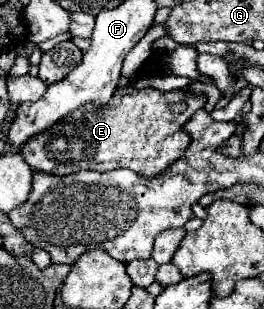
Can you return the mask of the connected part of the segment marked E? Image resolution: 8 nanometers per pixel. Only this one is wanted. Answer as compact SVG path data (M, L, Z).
M146 87L136 93L120 95L114 105L102 109L86 105L62 117L50 129L30 137L20 153L34 171L52 175L70 175L82 169L110 171L128 167L142 177L156 177L160 169L172 165L190 145L192 139L184 131L184 123L204 105L206 95L198 95L188 87L168 93Z

